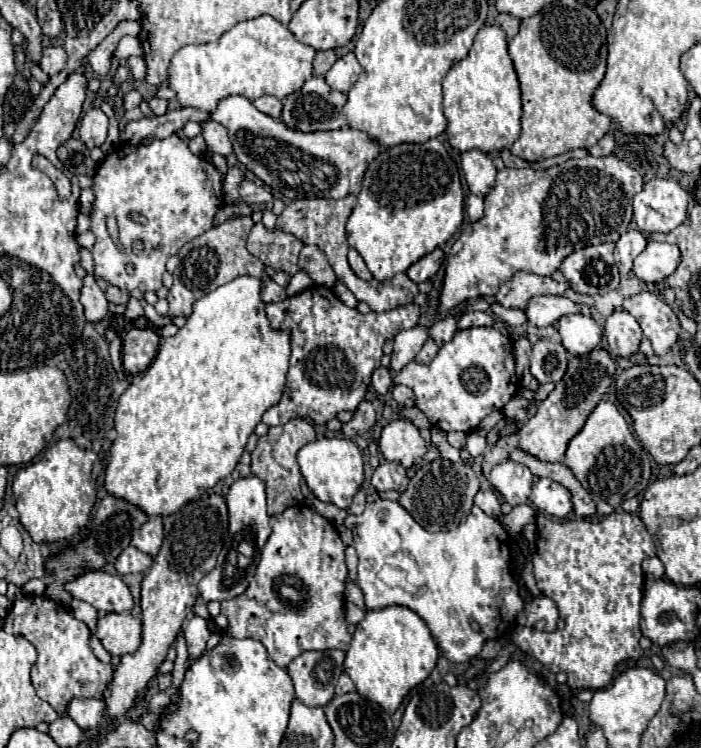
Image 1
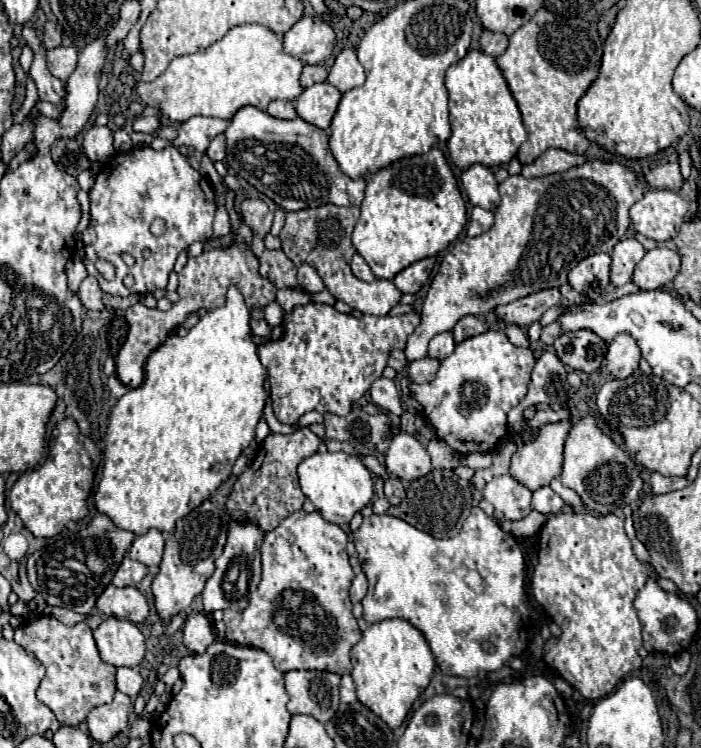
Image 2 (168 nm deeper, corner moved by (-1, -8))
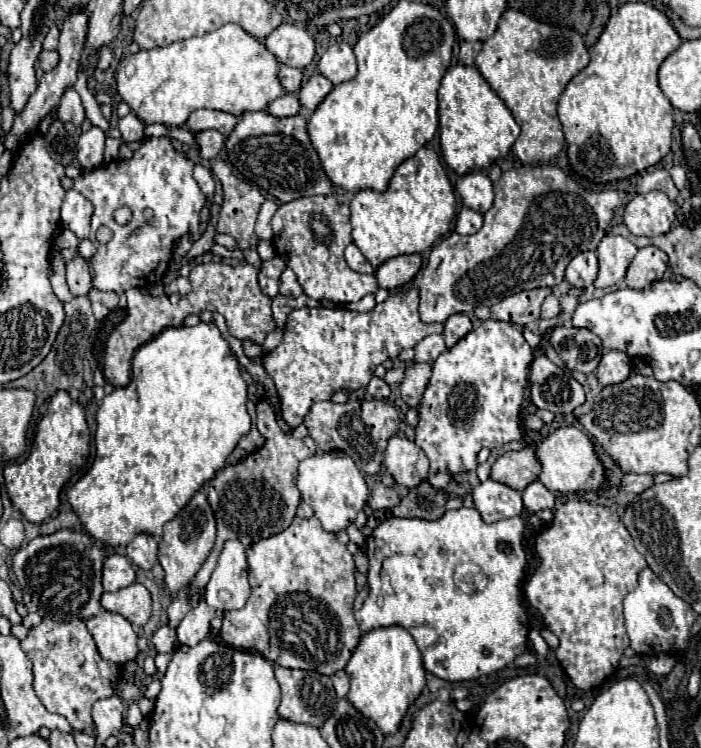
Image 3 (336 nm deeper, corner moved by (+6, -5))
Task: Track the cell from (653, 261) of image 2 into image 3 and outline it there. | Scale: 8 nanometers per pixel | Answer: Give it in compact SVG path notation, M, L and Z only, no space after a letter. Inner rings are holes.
M653 245L643 247L637 251L635 259L627 269L625 285L631 289L643 289L653 281L659 281L665 269L667 269L667 253Z

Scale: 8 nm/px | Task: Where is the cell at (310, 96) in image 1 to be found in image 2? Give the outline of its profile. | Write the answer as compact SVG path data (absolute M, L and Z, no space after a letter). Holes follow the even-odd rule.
M320 82L302 90L296 100L296 112L302 120L308 120L310 124L328 132L340 98L342 94L336 86L330 82Z

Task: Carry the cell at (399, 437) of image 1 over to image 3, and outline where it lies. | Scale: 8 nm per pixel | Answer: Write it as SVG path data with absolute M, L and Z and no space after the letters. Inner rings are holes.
M393 435L387 443L383 465L393 475L393 479L405 487L419 485L429 471L429 461L425 453L407 437L397 435Z

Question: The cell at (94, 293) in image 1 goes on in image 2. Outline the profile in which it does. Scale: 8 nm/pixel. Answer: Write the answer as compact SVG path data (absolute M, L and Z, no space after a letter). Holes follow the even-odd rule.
M88 276L88 278L82 280L80 290L78 290L78 298L80 298L80 302L84 304L86 310L94 310L94 312L104 310L102 296L104 296L104 292L100 290L100 284L98 284L96 278Z

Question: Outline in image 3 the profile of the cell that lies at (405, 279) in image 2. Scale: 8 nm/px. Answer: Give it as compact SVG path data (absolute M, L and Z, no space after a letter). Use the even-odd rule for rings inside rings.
M417 253L399 255L399 257L385 261L375 271L375 277L379 281L379 287L393 291L393 289L409 283L417 275L419 269L421 269L421 255L417 255Z

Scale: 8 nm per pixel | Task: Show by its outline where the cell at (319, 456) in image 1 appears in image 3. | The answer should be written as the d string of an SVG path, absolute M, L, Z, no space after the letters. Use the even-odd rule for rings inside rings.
M327 451L327 453L315 453L313 457L299 463L299 475L297 475L297 487L301 491L301 497L305 503L313 507L315 517L321 521L325 531L341 531L349 523L355 521L359 509L363 509L369 489L367 483L353 463L353 459L343 451Z

